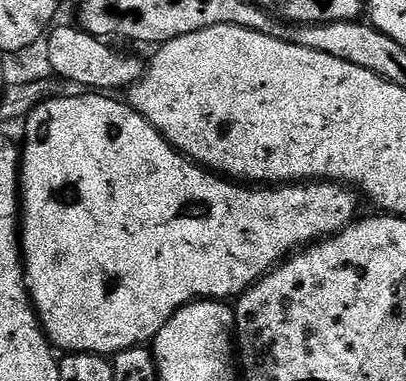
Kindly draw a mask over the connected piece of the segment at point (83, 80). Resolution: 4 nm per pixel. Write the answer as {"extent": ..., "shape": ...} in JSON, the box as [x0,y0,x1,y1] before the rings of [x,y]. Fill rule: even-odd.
{"extent":[44,24,143,91],"shape":[[[58,24],[50,28],[44,42],[49,65],[61,81],[68,84],[82,84],[90,91],[128,90],[129,86],[141,78],[143,61],[129,53],[116,53],[108,40],[93,37],[80,27],[72,29],[69,25]],[[58,28],[58,29],[57,29]],[[49,41],[49,42],[48,42]]]}

